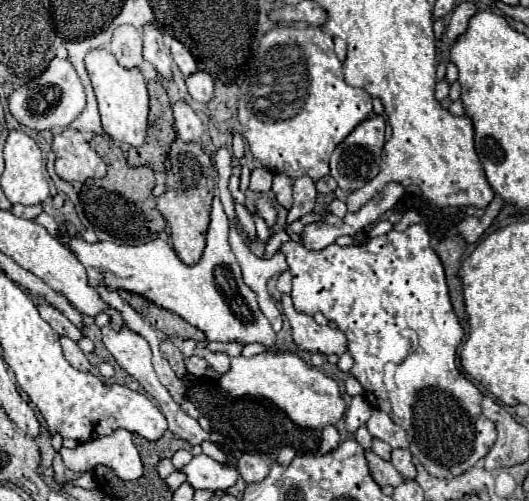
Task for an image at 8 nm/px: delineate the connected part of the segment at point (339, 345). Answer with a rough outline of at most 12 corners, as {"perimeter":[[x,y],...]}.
{"perimeter":[[281,296],[283,312],[299,348],[319,354],[343,354],[341,330],[319,326],[313,316],[293,308]]}

